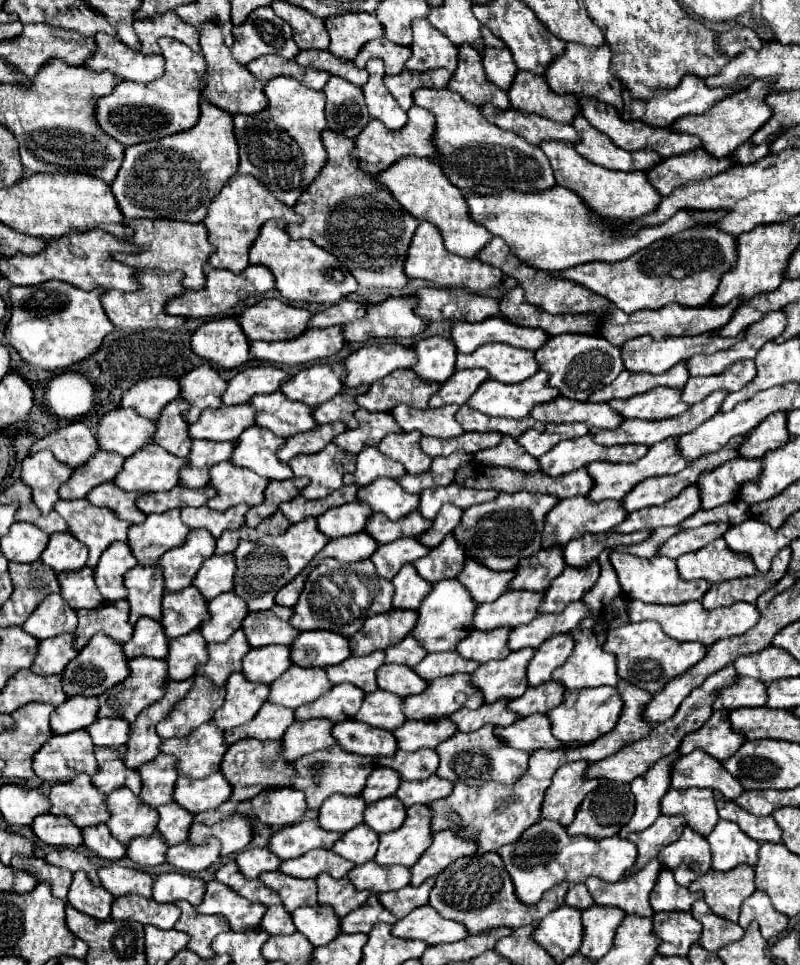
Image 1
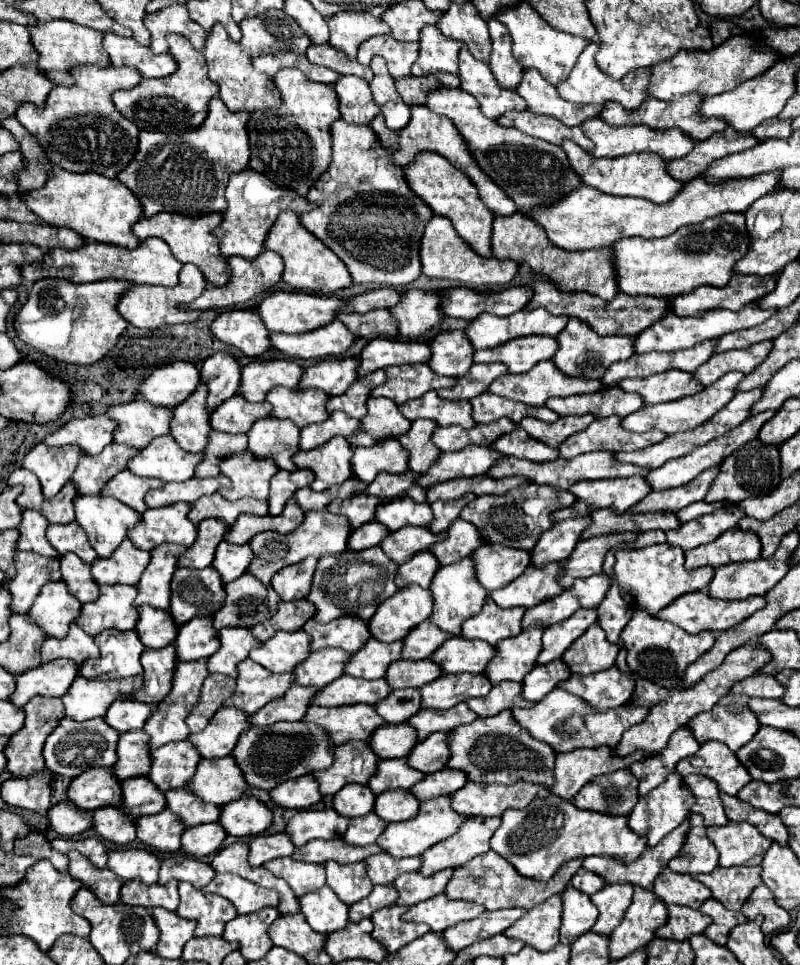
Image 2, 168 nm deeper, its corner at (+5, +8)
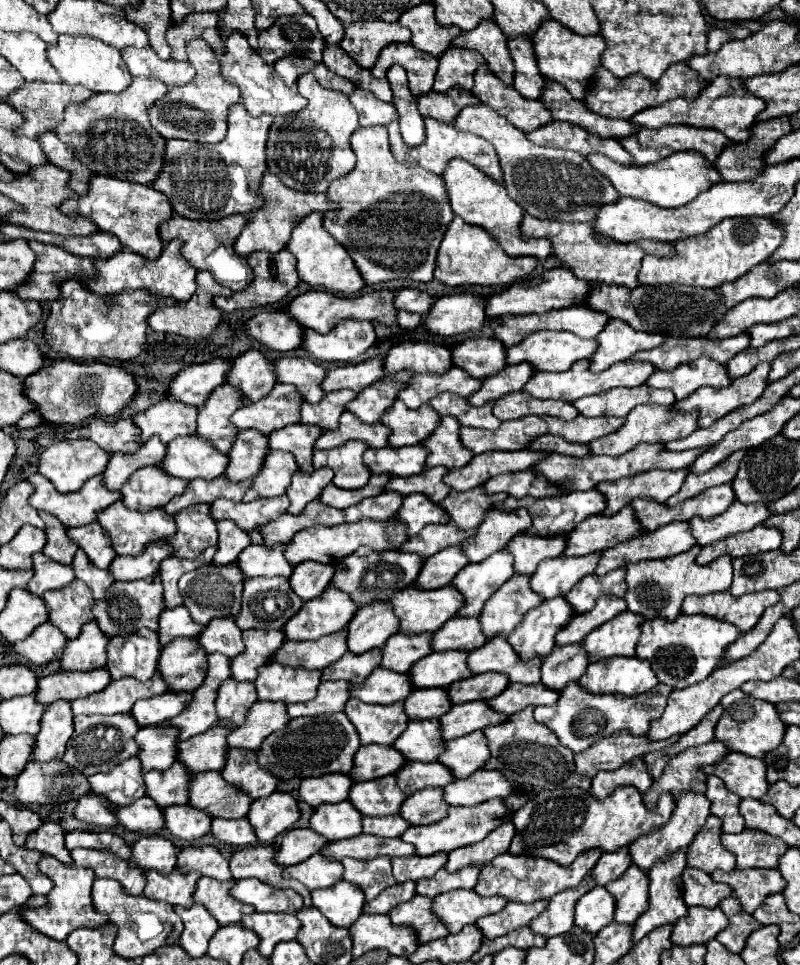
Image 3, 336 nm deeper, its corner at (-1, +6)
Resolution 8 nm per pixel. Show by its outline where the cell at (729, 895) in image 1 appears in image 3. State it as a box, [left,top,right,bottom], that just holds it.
[712,870,784,912]

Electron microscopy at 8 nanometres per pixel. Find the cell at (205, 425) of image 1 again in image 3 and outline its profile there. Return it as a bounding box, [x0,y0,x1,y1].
[232,384,302,434]

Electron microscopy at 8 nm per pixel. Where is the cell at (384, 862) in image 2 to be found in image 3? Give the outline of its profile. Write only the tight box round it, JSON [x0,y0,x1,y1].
[392,854,446,882]

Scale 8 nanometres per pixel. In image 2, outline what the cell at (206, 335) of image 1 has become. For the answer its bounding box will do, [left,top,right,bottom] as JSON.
[212,310,270,356]

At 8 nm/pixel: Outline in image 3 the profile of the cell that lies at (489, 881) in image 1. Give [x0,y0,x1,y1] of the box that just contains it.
[474,850,602,904]

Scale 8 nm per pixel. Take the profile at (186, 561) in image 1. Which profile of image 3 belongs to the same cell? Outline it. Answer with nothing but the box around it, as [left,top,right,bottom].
[212,520,262,566]

